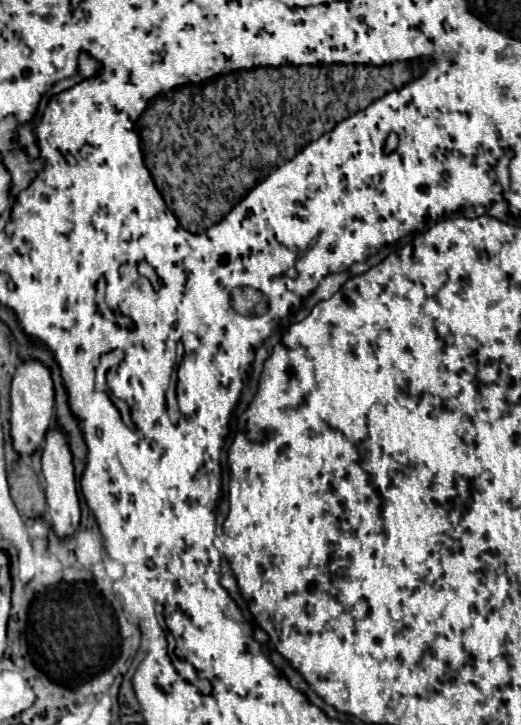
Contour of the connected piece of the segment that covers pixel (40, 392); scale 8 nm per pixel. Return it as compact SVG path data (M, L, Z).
M26 360L16 368L10 388L10 434L14 448L22 456L30 456L44 442L54 414L54 382L50 368L38 360Z

